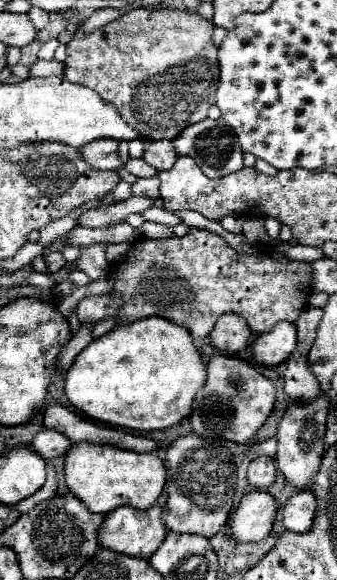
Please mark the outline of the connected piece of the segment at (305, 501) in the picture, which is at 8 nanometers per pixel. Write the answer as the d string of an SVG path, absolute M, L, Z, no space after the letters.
M297 493L289 497L283 509L283 523L293 533L307 533L315 521L317 501L313 493Z

